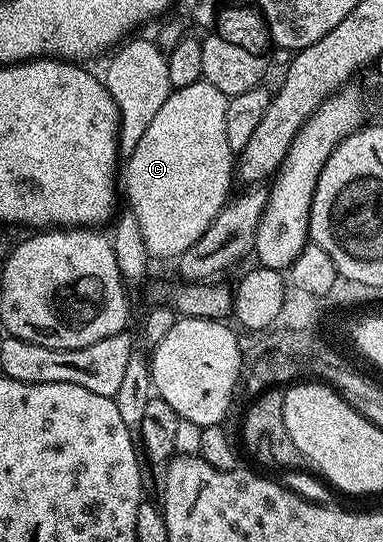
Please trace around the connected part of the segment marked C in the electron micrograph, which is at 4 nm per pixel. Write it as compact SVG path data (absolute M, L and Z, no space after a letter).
M205 79L174 89L149 123L135 152L126 161L123 188L124 191L125 188L127 190L128 207L135 214L144 245L154 259L178 259L203 236L206 228L213 223L229 200L231 182L235 178L235 153L227 143L228 105L228 97Z

